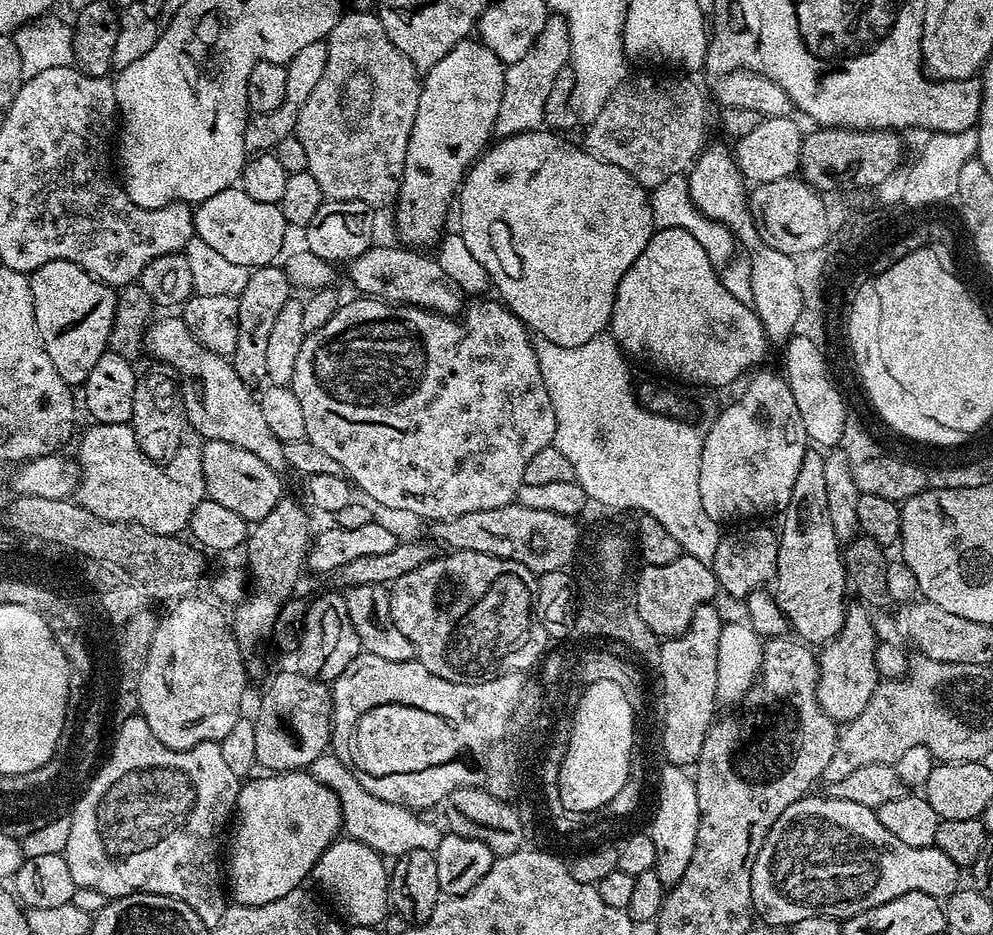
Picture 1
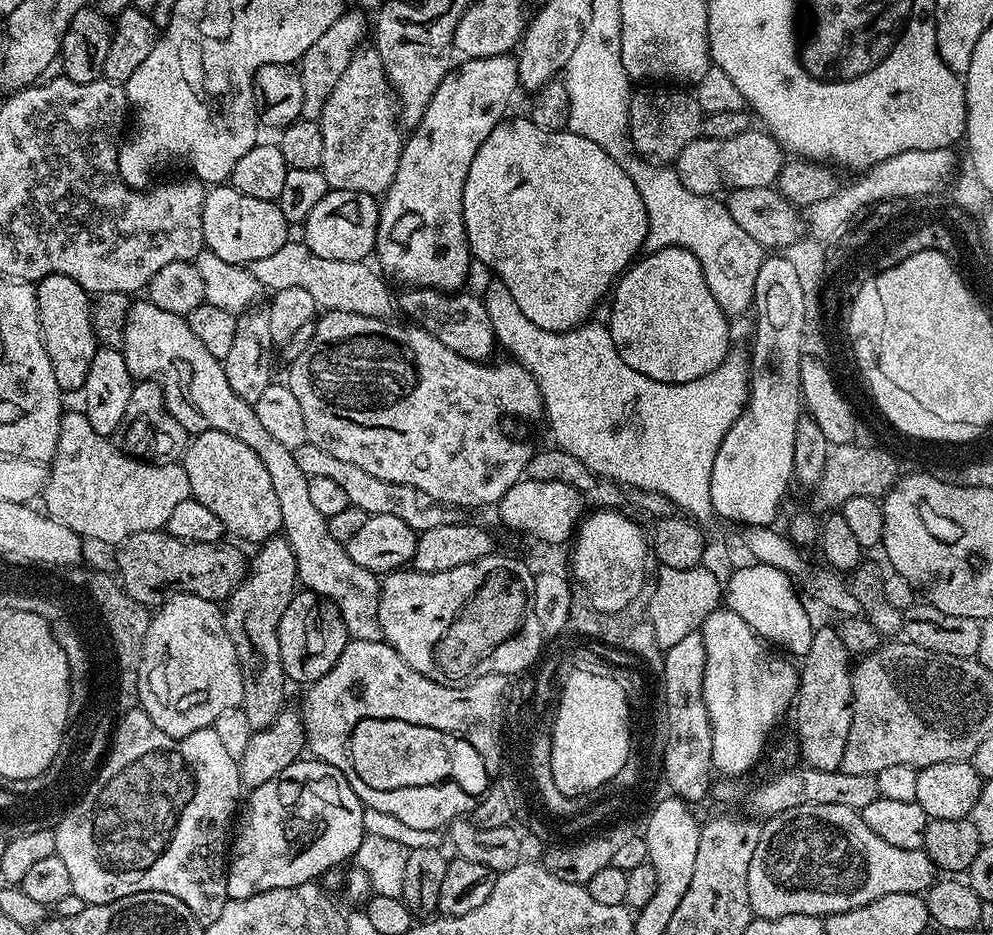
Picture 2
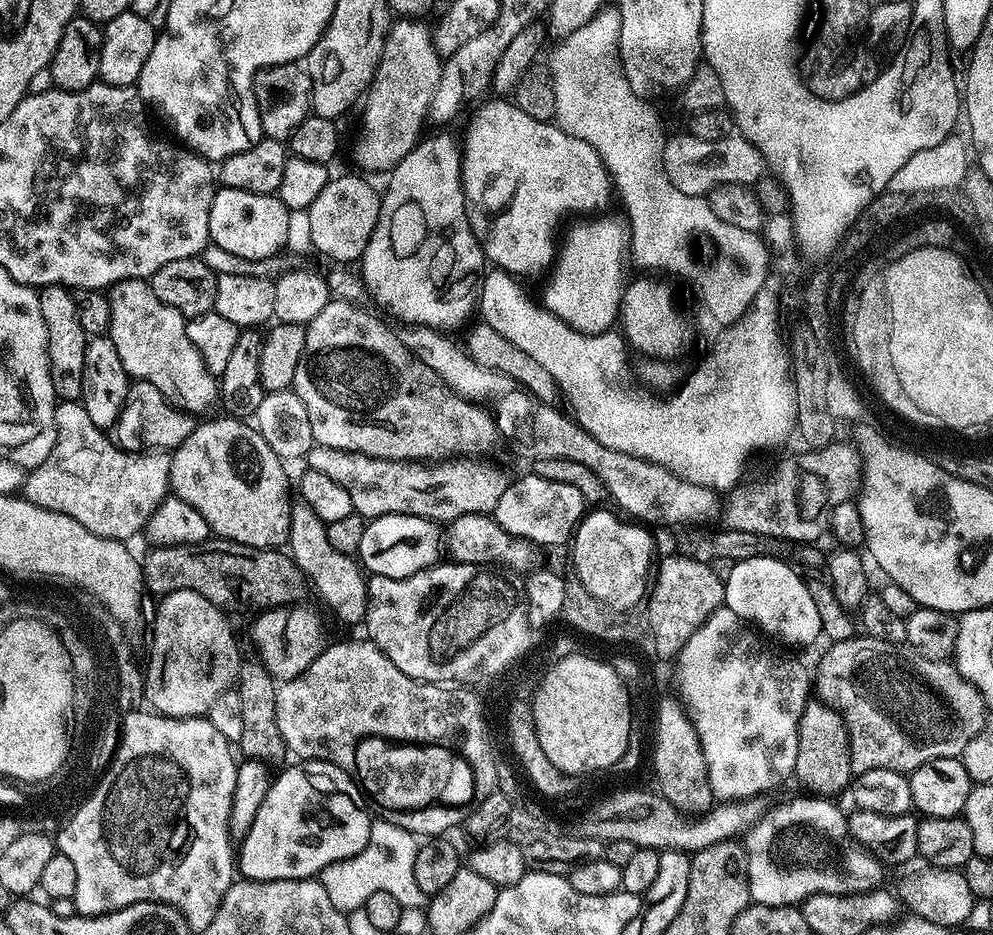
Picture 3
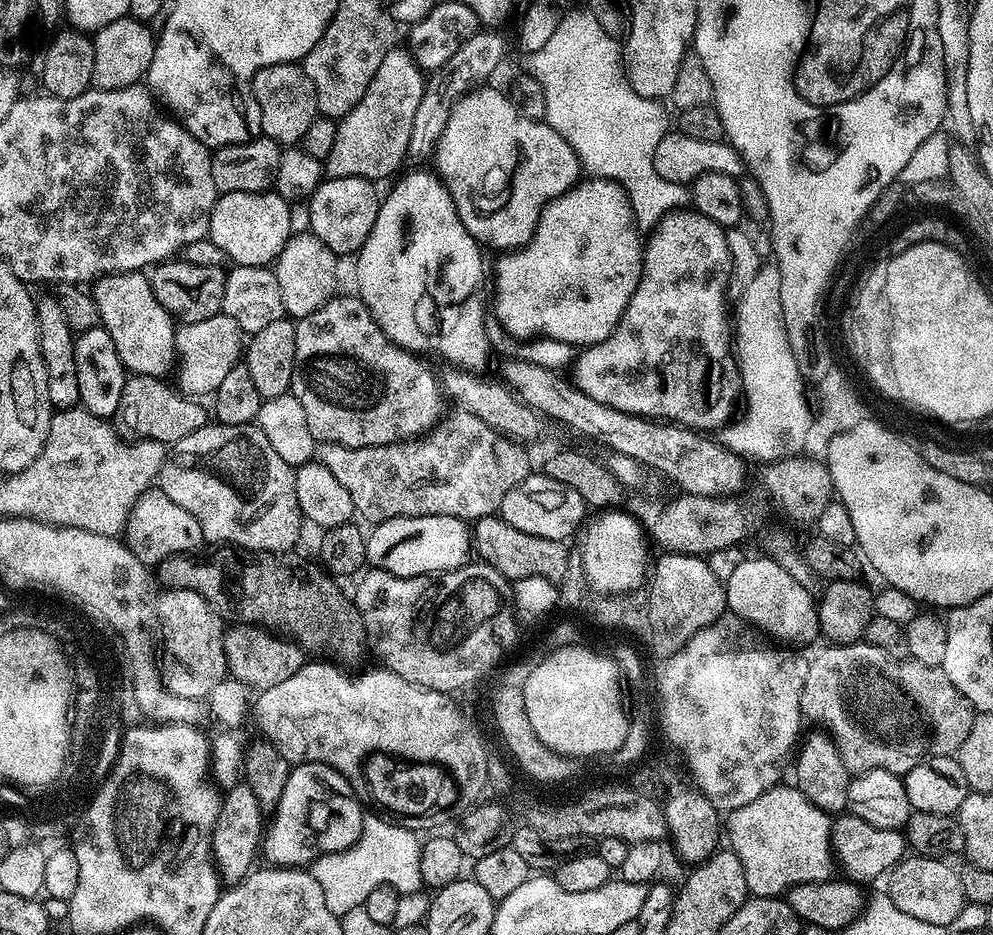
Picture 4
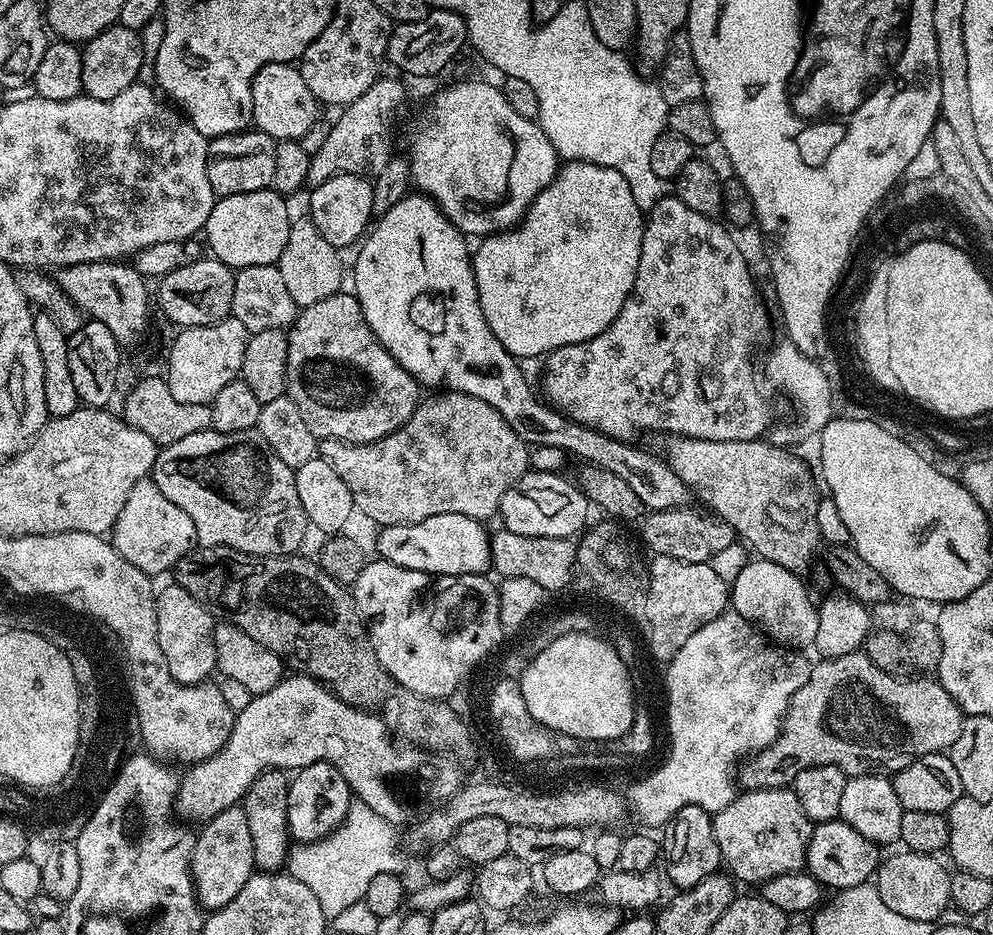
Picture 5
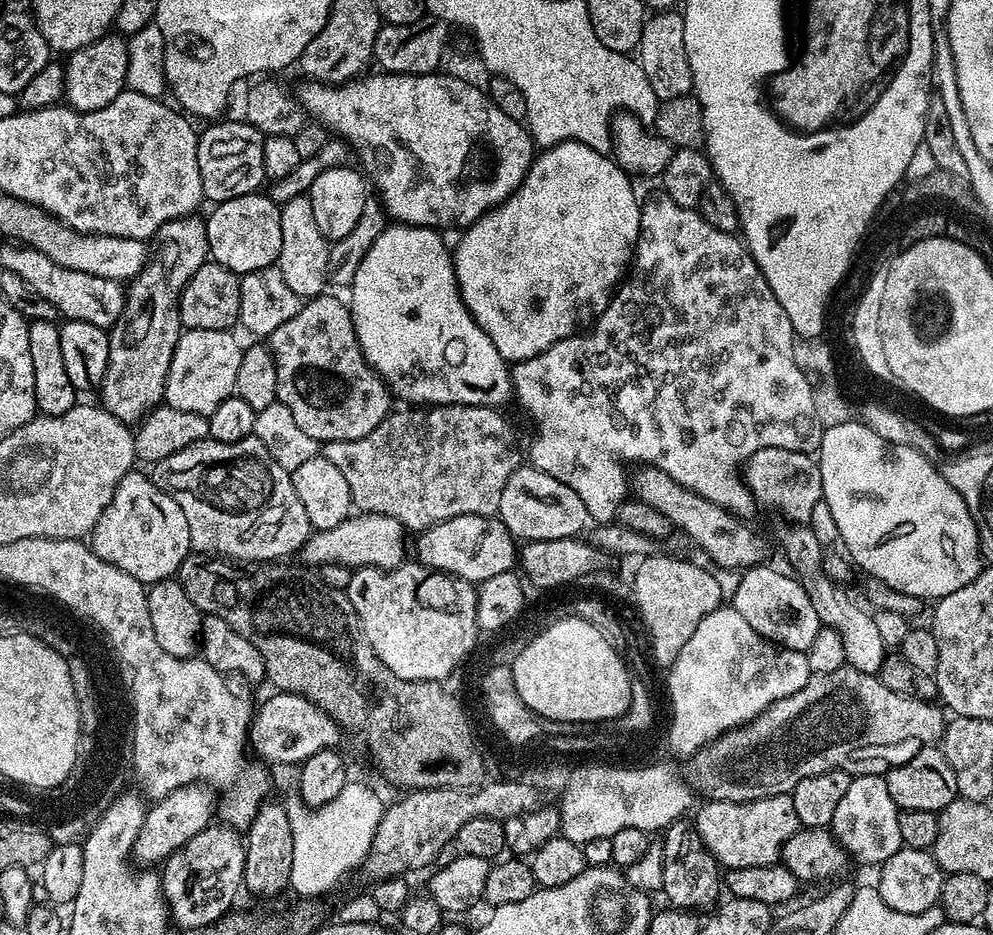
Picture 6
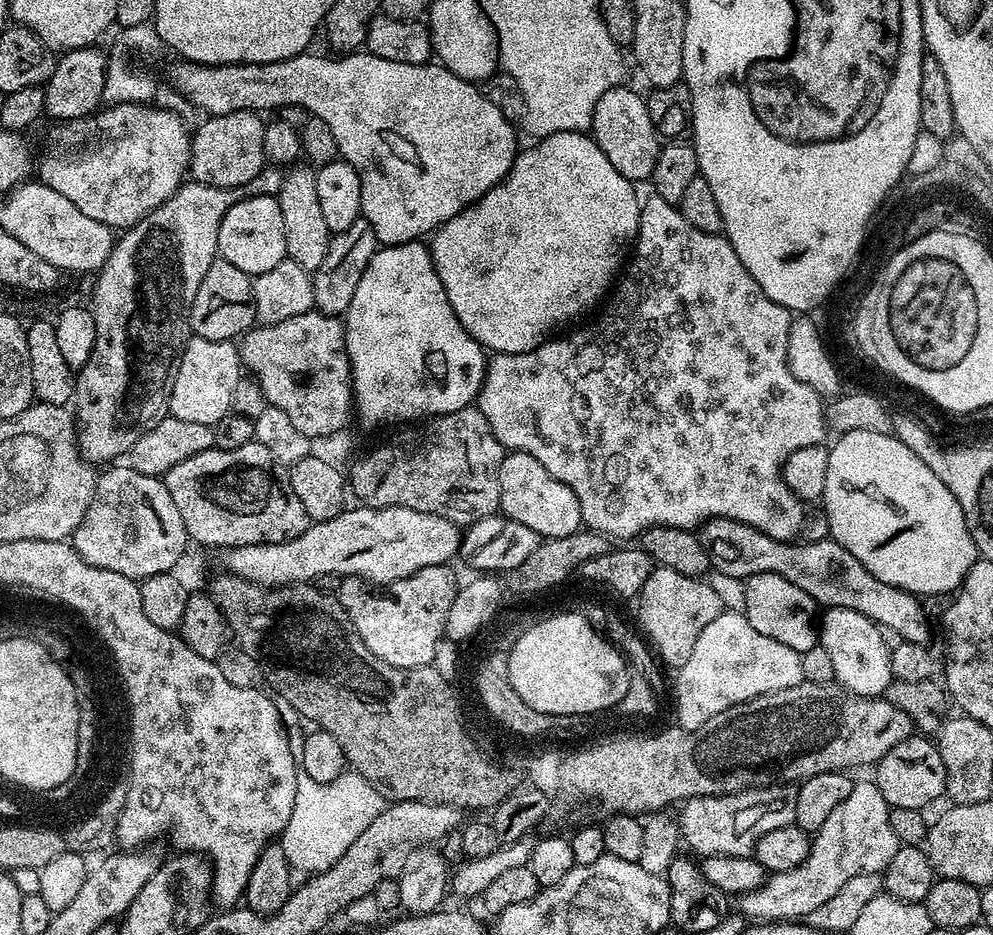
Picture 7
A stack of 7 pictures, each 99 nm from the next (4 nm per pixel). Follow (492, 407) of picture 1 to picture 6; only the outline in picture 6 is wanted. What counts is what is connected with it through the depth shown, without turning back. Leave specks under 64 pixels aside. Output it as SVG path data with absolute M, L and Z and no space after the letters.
M328 295L309 299L294 318L282 322L267 337L278 370L276 398L290 409L310 438L321 442L357 440L370 434L393 411L393 397L360 348L351 307Z

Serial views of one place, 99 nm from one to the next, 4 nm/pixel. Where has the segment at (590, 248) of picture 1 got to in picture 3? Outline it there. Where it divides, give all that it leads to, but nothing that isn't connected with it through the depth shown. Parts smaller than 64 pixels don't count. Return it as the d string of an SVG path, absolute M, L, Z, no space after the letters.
M511 99L494 100L488 106L482 107L468 124L468 133L462 136L462 159L460 162L460 179L464 181L464 205L468 208L468 221L472 227L472 233L480 241L480 249L484 252L487 263L508 272L509 275L517 278L523 276L536 276L539 272L547 273L553 267L558 255L558 242L556 244L556 227L560 224L563 216L568 216L571 212L596 212L599 208L604 208L608 204L608 199L613 199L614 185L611 176L608 175L608 168L602 162L599 154L578 138L566 134L555 123L538 118L530 118Z

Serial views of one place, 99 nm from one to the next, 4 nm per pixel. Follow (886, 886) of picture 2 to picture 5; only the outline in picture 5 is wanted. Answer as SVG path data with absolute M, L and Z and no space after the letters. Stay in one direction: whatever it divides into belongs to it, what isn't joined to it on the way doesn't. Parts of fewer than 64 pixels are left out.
M791 787L741 791L736 799L730 802L730 806L726 806L721 812L712 816L712 825L721 861L726 865L726 868L729 868L727 871L737 881L739 881L738 879L745 880L748 884L759 886L765 880L778 878L782 874L799 872L805 867L804 859L814 824L802 810L802 802L798 802Z

